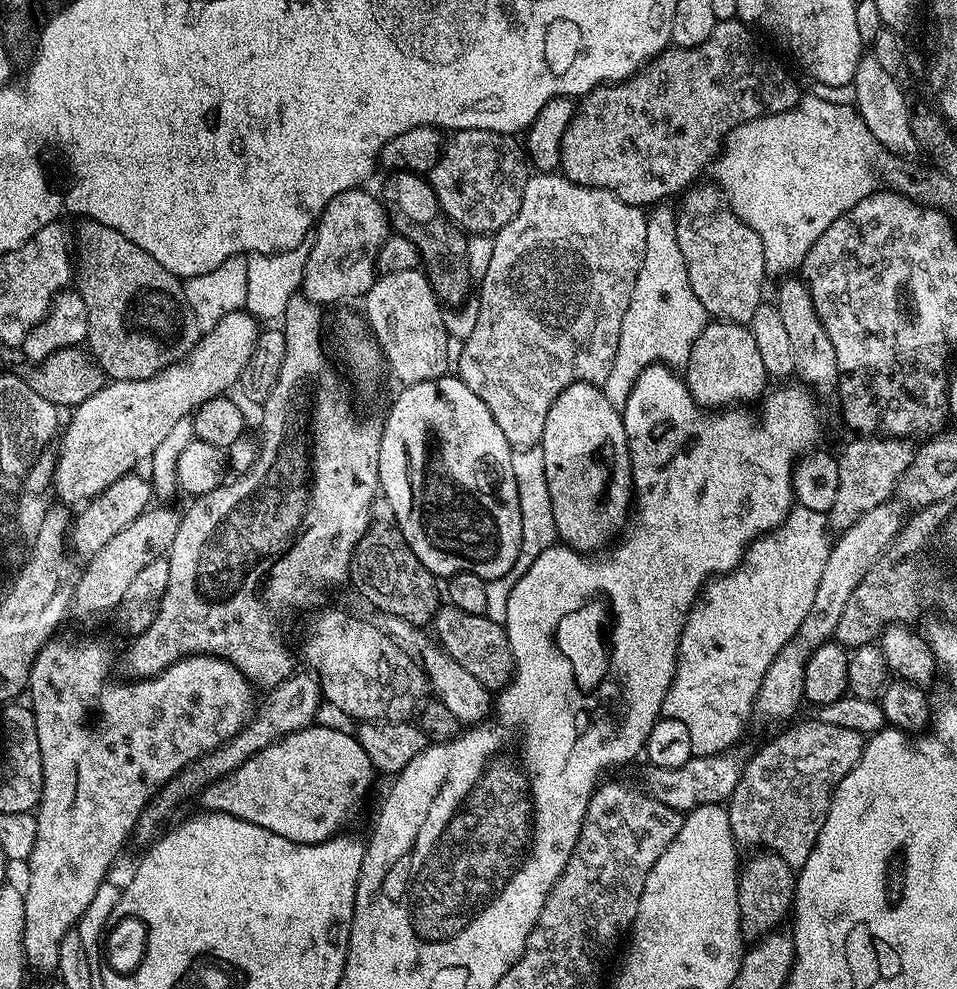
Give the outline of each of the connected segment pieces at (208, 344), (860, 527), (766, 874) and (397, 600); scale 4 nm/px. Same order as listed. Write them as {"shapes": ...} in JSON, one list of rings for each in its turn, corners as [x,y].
{"shapes":[[[[247,310],[231,312],[218,322],[214,330],[203,333],[194,350],[186,357],[164,368],[156,376],[145,380],[112,380],[105,383],[97,394],[80,404],[71,413],[71,420],[60,436],[58,447],[60,458],[55,472],[53,489],[61,503],[68,506],[80,506],[88,503],[93,497],[100,495],[118,478],[127,476],[133,471],[135,464],[147,461],[158,450],[162,442],[170,434],[170,429],[180,420],[187,420],[202,402],[210,402],[210,398],[223,396],[235,389],[240,382],[242,370],[246,370],[246,362],[250,362],[250,354],[254,354],[254,346],[258,335],[258,321]]],[[[887,502],[882,505],[875,506],[866,514],[862,514],[860,518],[849,529],[844,530],[833,543],[830,550],[830,558],[826,558],[826,567],[822,570],[822,579],[818,582],[818,591],[814,594],[814,606],[810,606],[810,614],[806,614],[806,618],[802,622],[802,626],[798,626],[798,630],[793,634],[786,646],[782,646],[782,650],[774,658],[774,662],[770,664],[770,670],[766,672],[766,678],[762,680],[762,686],[758,690],[758,698],[756,699],[755,715],[765,716],[768,720],[788,720],[791,721],[796,711],[799,710],[800,704],[805,703],[804,698],[804,675],[806,674],[806,666],[808,659],[812,657],[814,649],[820,647],[821,644],[827,644],[836,635],[836,627],[842,619],[842,610],[846,610],[846,602],[850,602],[850,594],[854,594],[854,590],[862,582],[862,578],[866,578],[866,570],[870,570],[870,566],[874,566],[874,562],[879,556],[892,545],[892,539],[896,537],[902,527],[902,516],[900,520],[901,505],[896,502]]],[[[760,850],[745,861],[739,878],[740,933],[745,941],[755,942],[777,931],[787,916],[789,919],[796,899],[797,873],[778,854]]],[[[377,498],[372,503],[372,515],[368,522],[368,529],[364,537],[358,542],[356,552],[352,555],[352,571],[350,573],[351,583],[356,583],[356,588],[373,604],[377,613],[385,616],[397,616],[406,622],[417,626],[428,626],[436,619],[436,611],[442,606],[442,588],[438,585],[437,577],[433,576],[422,562],[410,550],[398,522],[394,518],[394,506],[383,498]]]]}

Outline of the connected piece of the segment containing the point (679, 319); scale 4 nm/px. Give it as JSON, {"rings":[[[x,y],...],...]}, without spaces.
{"rings":[[[653,207],[647,213],[646,254],[634,282],[634,294],[630,294],[626,318],[622,318],[622,334],[618,338],[614,366],[602,386],[606,398],[619,409],[623,409],[634,382],[647,368],[663,364],[673,370],[683,369],[698,334],[702,334],[710,322],[708,311],[690,286],[682,250],[678,250],[676,212],[664,207]]]}

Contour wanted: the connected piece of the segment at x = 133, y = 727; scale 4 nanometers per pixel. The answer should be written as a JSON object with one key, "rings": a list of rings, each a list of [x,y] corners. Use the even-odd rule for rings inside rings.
{"rings":[[[53,638],[44,645],[44,649],[36,655],[32,664],[32,673],[28,679],[27,695],[32,695],[30,707],[34,714],[34,722],[38,730],[38,744],[42,754],[44,766],[44,790],[34,815],[38,822],[38,838],[35,848],[28,856],[28,885],[23,885],[24,909],[26,910],[26,922],[24,923],[24,959],[29,969],[37,968],[40,972],[56,972],[58,966],[58,950],[62,946],[62,938],[66,938],[68,932],[77,927],[83,912],[94,899],[94,894],[109,879],[108,871],[116,860],[116,855],[124,848],[124,843],[136,831],[136,823],[140,812],[156,797],[166,786],[166,782],[173,780],[180,771],[189,764],[193,764],[206,753],[221,748],[228,740],[232,740],[248,725],[249,720],[256,715],[258,703],[257,693],[254,691],[252,681],[246,679],[235,666],[228,660],[217,656],[188,656],[185,660],[179,660],[171,664],[165,672],[159,672],[156,676],[147,678],[129,679],[129,684],[124,680],[112,680],[112,652],[100,640],[60,640]]]}

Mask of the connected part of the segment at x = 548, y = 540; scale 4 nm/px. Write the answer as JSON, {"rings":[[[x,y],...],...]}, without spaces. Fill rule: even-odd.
{"rings":[[[537,446],[513,451],[512,465],[514,483],[518,486],[518,510],[522,510],[522,542],[511,574],[488,581],[484,611],[484,615],[502,625],[506,622],[506,602],[510,598],[510,590],[514,590],[516,585],[516,577],[526,574],[526,570],[534,566],[538,554],[542,554],[542,550],[553,547],[558,540],[554,526],[554,502],[550,502],[550,486],[546,486],[546,462],[542,458],[542,450]]]}

